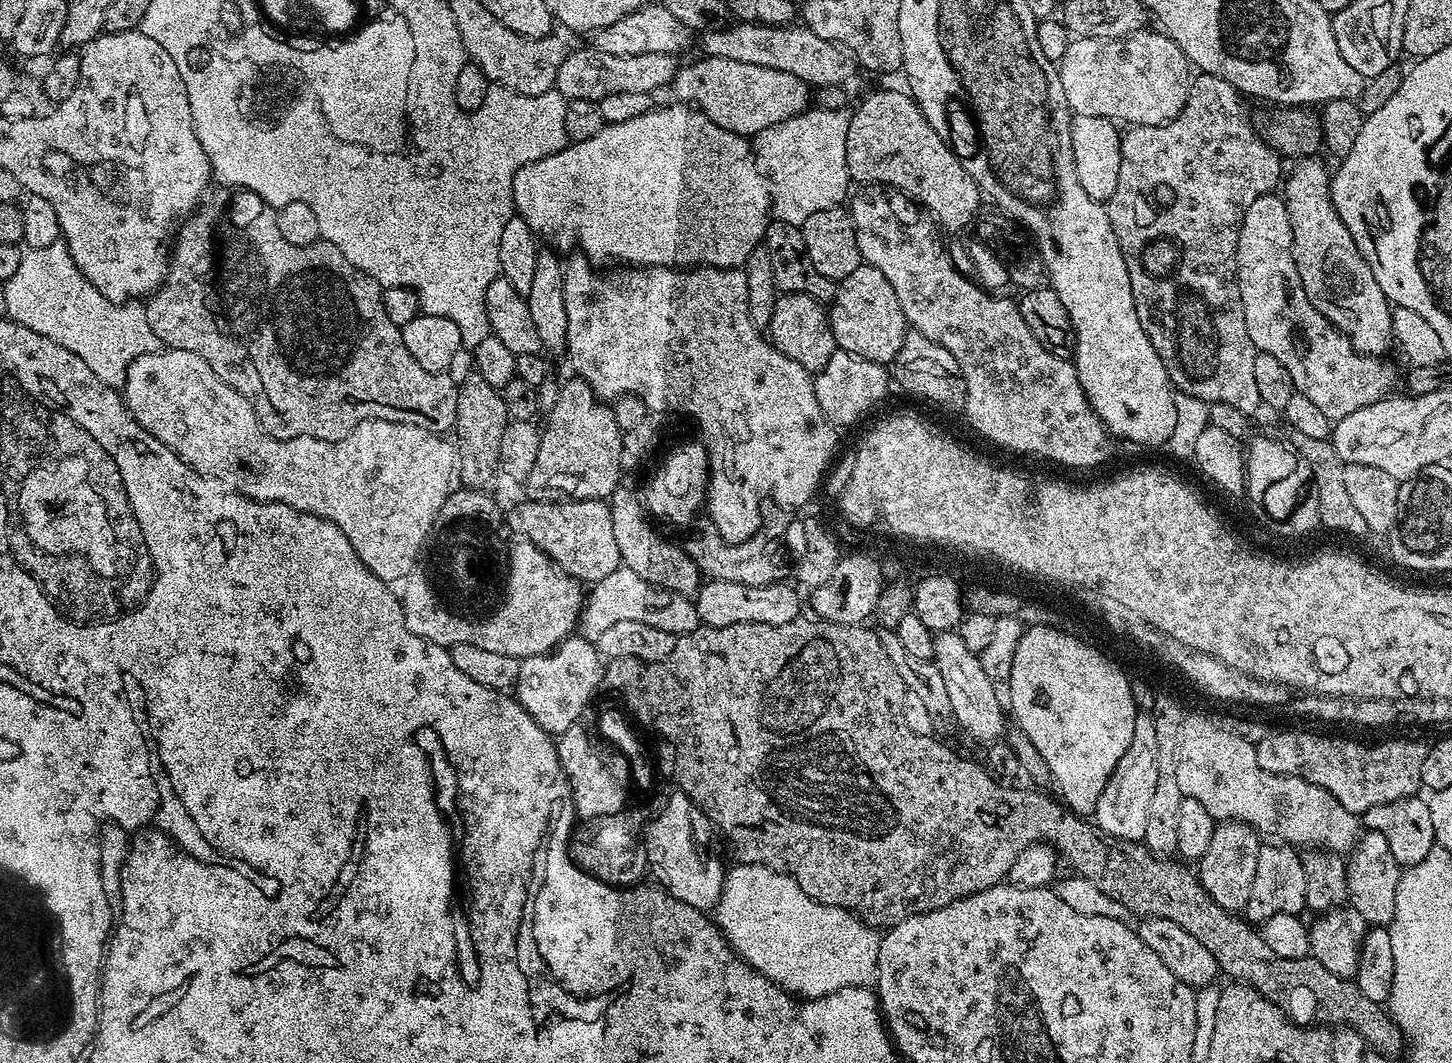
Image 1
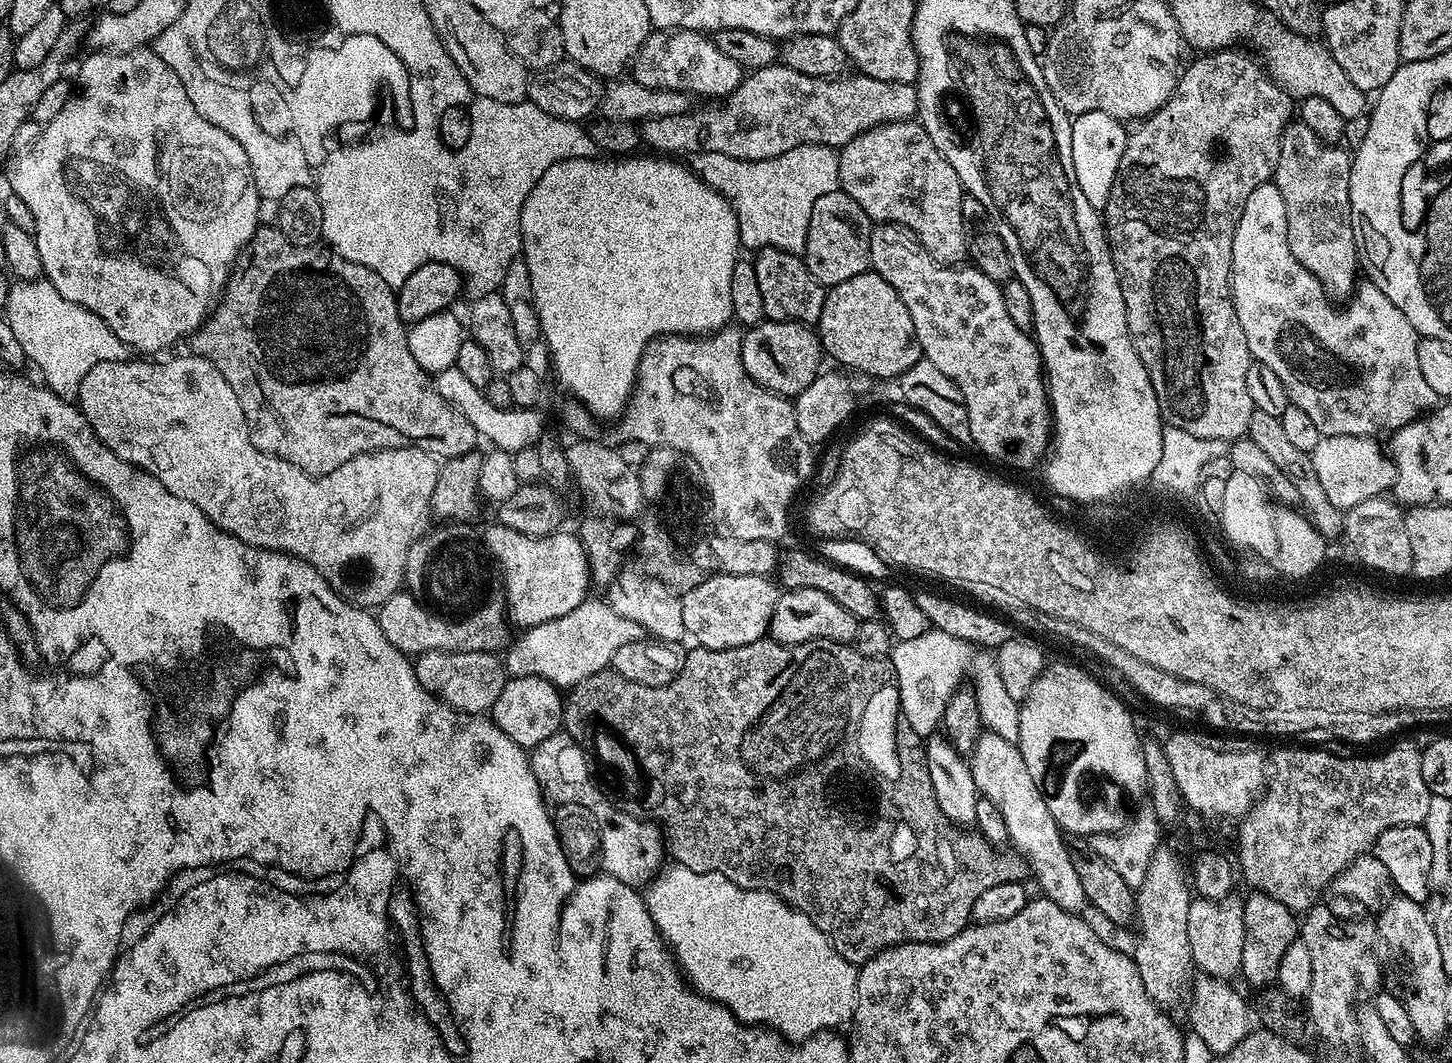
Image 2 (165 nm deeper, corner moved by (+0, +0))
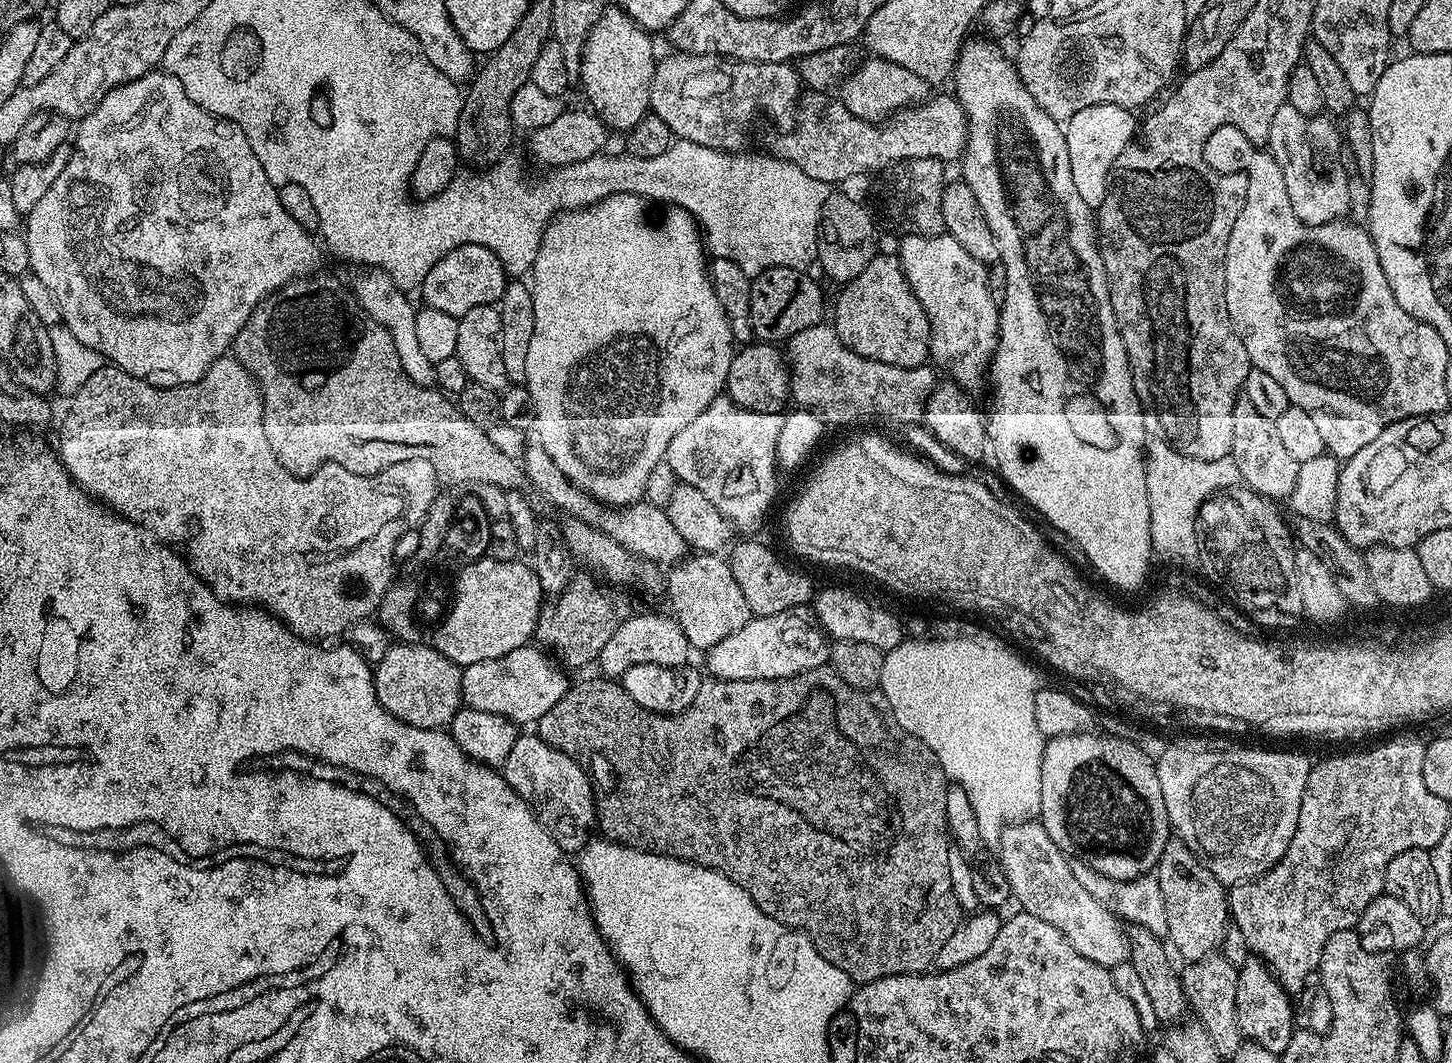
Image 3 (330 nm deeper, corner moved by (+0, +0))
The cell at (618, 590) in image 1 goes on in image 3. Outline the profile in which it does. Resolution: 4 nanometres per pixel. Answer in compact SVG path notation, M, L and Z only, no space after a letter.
M532 647L510 650L502 658L467 665L460 674L463 703L474 710L486 710L486 714L504 716L517 726L539 722L550 706L568 692L570 680L563 676L565 673L551 655Z

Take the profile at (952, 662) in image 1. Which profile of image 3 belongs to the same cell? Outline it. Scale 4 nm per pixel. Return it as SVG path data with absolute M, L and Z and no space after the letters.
M1020 822L1009 827L1000 836L998 847L998 864L1009 880L1011 899L1017 900L1023 911L1050 922L1082 958L1090 958L1098 966L1111 970L1128 960L1130 945L1125 925L1074 878L1069 857L1053 842L1043 824Z

